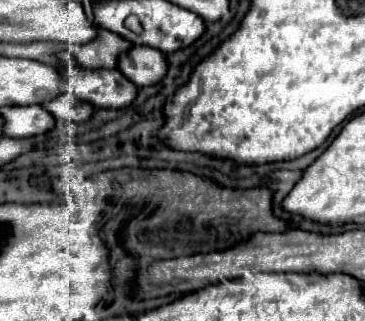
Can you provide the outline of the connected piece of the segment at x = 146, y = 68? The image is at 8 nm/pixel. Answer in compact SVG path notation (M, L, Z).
M135 46L119 58L119 70L131 78L139 88L159 84L167 74L167 54L151 46Z

